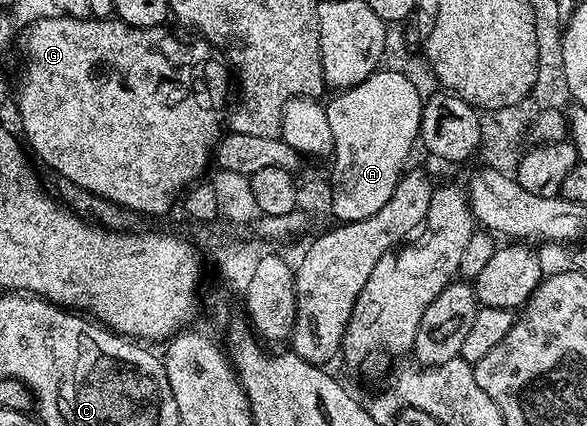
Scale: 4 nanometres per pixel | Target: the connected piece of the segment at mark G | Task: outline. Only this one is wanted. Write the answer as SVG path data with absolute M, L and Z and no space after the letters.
M96 17L39 18L23 34L23 54L27 63L23 66L23 79L19 82L19 118L23 121L23 130L27 133L26 145L39 156L40 160L51 169L56 170L58 177L88 190L89 193L115 202L144 214L163 214L192 184L198 183L207 170L207 161L212 161L213 151L221 141L225 130L225 118L219 115L223 106L223 86L219 81L229 74L229 66L223 51L212 46L206 40L182 42L175 34L167 31L166 25L153 28L137 28L118 20L100 20Z

